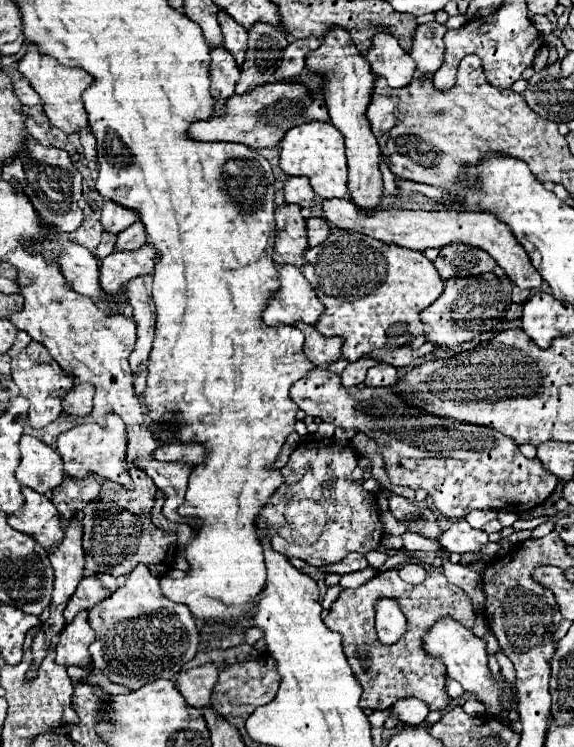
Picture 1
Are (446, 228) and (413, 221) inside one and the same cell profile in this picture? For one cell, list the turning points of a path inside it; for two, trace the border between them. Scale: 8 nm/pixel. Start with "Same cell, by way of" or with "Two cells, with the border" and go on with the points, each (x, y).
Same cell, by way of (430, 227)

